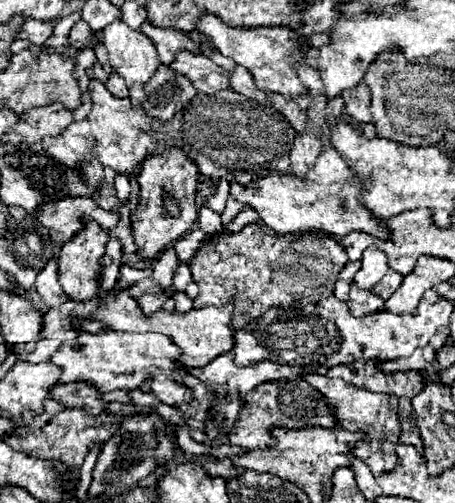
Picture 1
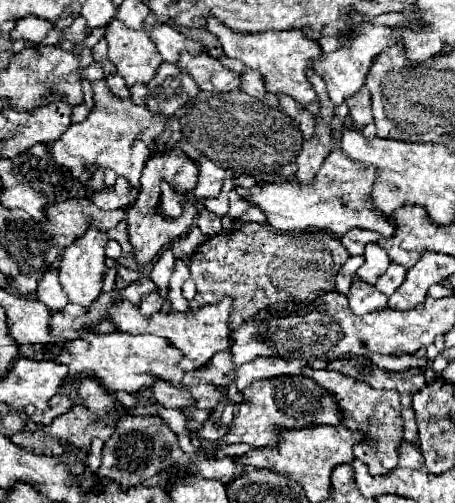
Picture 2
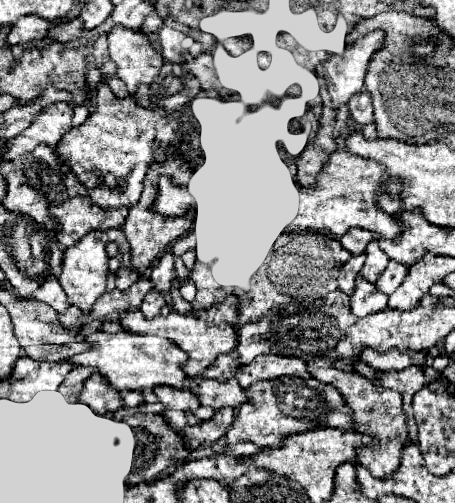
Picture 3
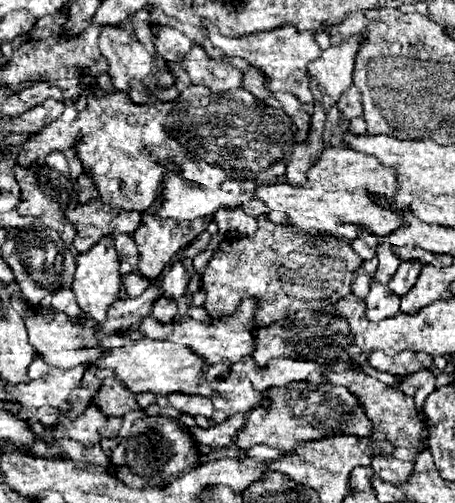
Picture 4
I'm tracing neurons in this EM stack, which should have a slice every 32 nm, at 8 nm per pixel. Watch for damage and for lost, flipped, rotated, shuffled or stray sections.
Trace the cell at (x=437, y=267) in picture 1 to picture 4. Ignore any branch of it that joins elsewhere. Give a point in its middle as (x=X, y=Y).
(x=438, y=277)

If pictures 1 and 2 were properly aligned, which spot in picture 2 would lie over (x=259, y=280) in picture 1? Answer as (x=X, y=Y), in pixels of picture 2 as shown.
(x=254, y=277)

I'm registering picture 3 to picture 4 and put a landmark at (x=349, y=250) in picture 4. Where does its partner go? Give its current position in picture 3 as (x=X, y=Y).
(x=338, y=245)

